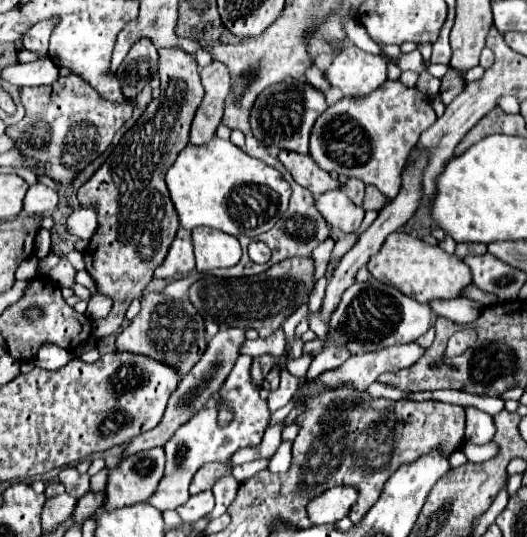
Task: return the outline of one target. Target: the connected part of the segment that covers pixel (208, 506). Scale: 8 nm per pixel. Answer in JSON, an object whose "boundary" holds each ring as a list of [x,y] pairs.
{"boundary":[[[208,489],[198,495],[190,495],[190,499],[180,505],[176,511],[184,521],[198,521],[202,515],[210,513],[214,509],[214,493]]]}

